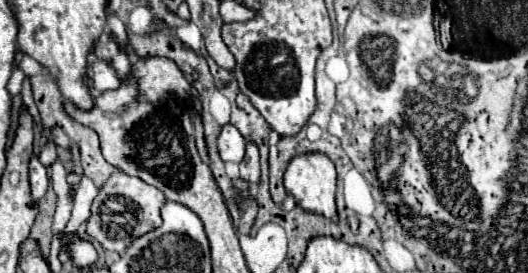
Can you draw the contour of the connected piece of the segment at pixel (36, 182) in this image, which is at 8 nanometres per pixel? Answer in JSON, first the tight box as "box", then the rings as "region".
{"box":[29,157,49,201],"region":[[[31,157],[31,161],[29,161],[29,181],[31,181],[33,199],[39,201],[47,191],[49,179],[47,179],[47,169],[41,165],[41,161],[37,157]]]}

